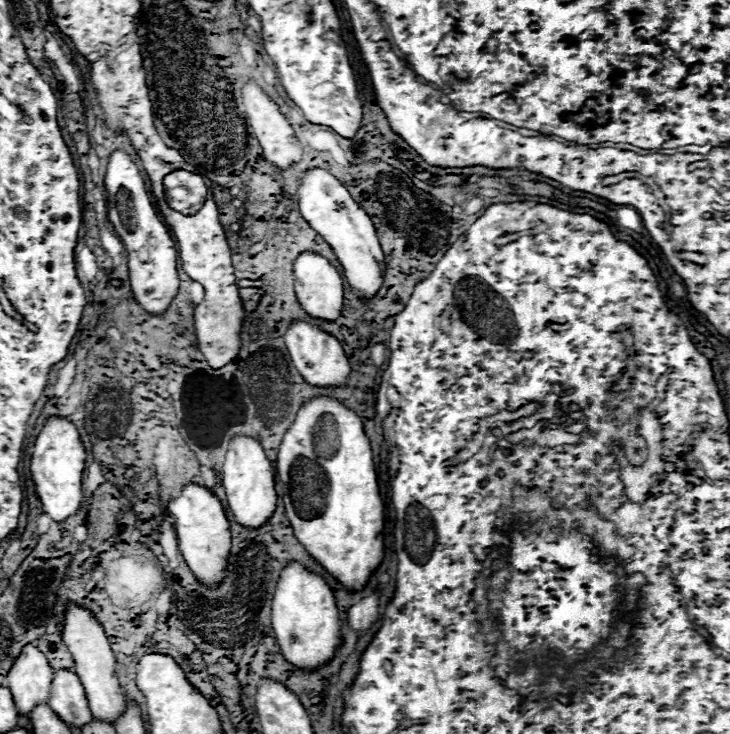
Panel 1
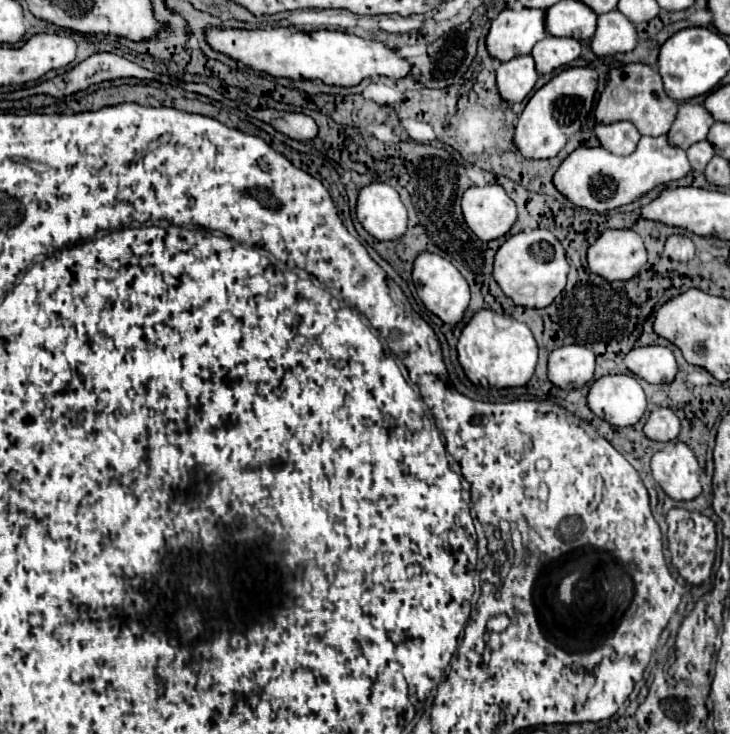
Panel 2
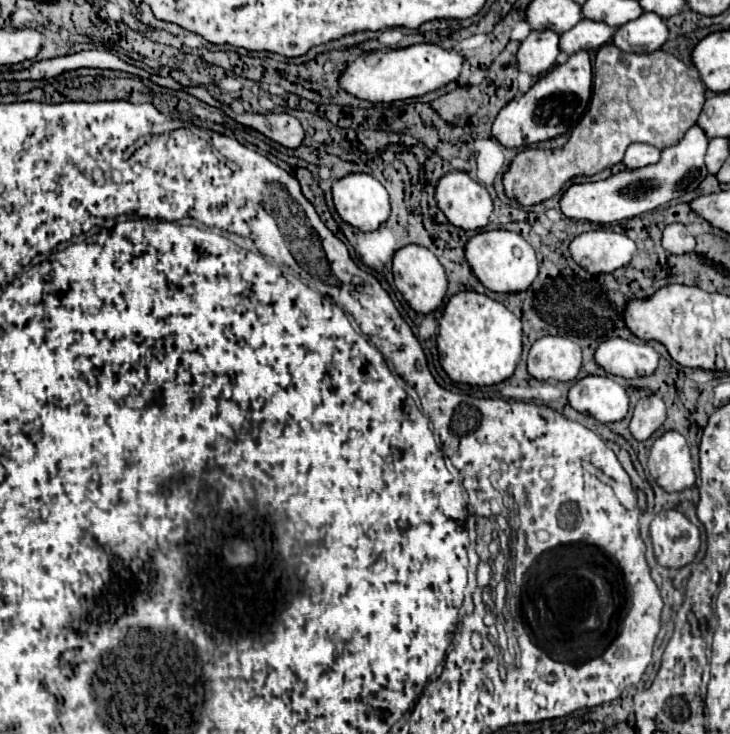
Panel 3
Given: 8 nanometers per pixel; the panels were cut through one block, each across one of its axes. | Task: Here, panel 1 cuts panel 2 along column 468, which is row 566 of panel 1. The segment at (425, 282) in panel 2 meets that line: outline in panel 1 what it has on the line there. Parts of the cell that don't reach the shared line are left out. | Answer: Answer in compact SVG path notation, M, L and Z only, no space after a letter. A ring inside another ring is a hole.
M298 564L284 568L272 600L272 628L284 658L300 670L326 666L340 646L340 618L328 584Z

